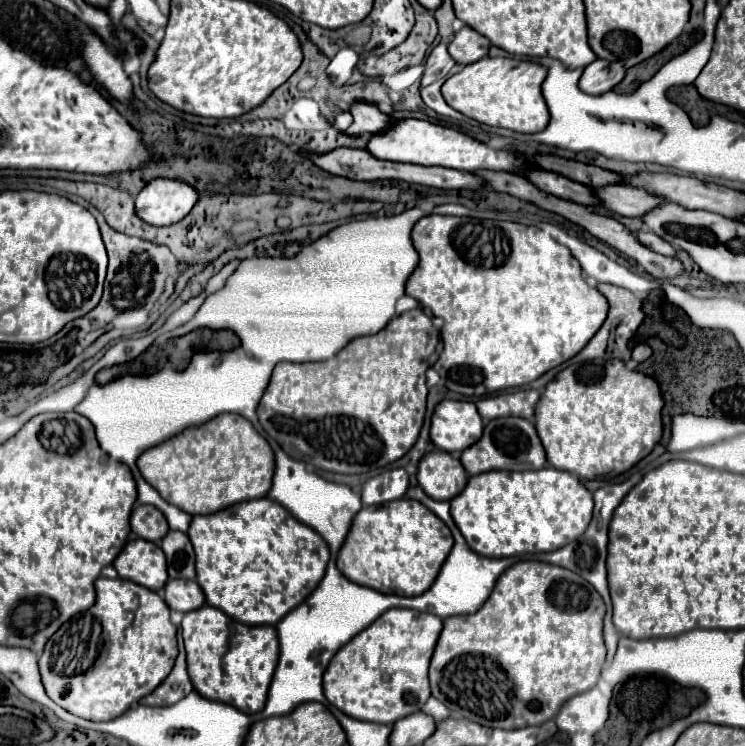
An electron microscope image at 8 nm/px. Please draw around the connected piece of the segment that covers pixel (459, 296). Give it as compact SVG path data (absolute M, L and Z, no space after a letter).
M426 215L414 225L412 241L414 241L414 247L420 255L420 263L406 283L406 295L420 301L434 317L444 319L444 327L442 327L444 351L440 353L440 359L436 361L434 369L446 381L446 387L450 391L456 391L456 393L462 393L462 395L478 395L478 393L484 395L486 391L496 393L496 391L502 391L502 389L512 389L512 387L532 383L534 379L538 379L546 371L562 365L564 361L568 361L576 353L580 353L580 349L584 349L584 345L596 335L596 329L600 329L600 325L604 323L604 317L608 315L608 299L598 289L590 287L584 281L580 263L572 257L570 249L556 243L552 237L548 237L548 233L544 233L538 227L524 227L524 225L510 223L510 221L484 221L484 219L472 219L472 217Z

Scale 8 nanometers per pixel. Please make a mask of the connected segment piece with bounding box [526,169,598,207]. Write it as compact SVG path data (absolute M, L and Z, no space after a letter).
M532 169L532 173L528 173L526 177L528 181L532 181L532 185L536 185L540 191L556 195L560 199L570 199L588 207L596 207L596 197L592 195L592 189L588 189L582 183L576 183L564 175L552 173L552 171L542 171L542 169Z

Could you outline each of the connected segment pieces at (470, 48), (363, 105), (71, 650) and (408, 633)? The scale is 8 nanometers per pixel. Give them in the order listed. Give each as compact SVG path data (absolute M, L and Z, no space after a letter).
M468 25L462 27L456 33L454 41L448 45L450 55L460 65L468 65L468 63L474 63L474 61L486 57L488 55L488 49L490 49L490 41L484 39L480 33L476 33Z
M356 101L356 105L348 107L348 113L352 115L352 125L344 131L350 137L360 135L378 135L390 129L392 119L378 109L378 105L372 105L368 101Z
M96 579L96 603L66 621L54 633L40 657L40 675L48 697L62 709L88 721L108 721L124 713L132 703L152 693L172 671L178 655L176 627L170 621L168 605L150 589L126 579Z
M390 609L346 643L324 673L326 699L342 713L392 725L424 707L430 697L428 665L442 631L442 619L412 609Z

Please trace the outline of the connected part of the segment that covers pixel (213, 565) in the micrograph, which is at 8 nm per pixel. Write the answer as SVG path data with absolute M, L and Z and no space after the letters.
M268 497L244 501L212 515L196 515L192 517L188 537L196 551L196 579L206 595L206 603L222 609L228 613L228 617L244 625L274 627L316 589L330 559L326 541L314 529L294 519L282 505Z

